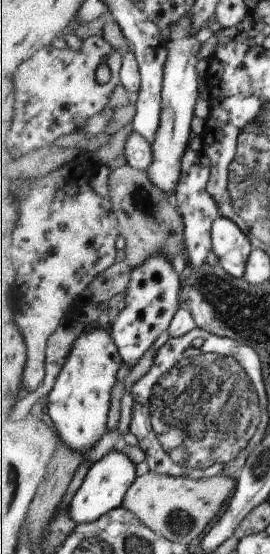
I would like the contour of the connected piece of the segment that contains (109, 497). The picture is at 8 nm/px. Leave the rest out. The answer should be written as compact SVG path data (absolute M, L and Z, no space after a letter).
M120 449L113 450L100 461L95 462L88 470L84 482L76 491L70 503L69 513L75 523L93 523L107 515L112 510L122 506L126 500L131 485L137 480L137 467L131 461L129 455L125 455Z

